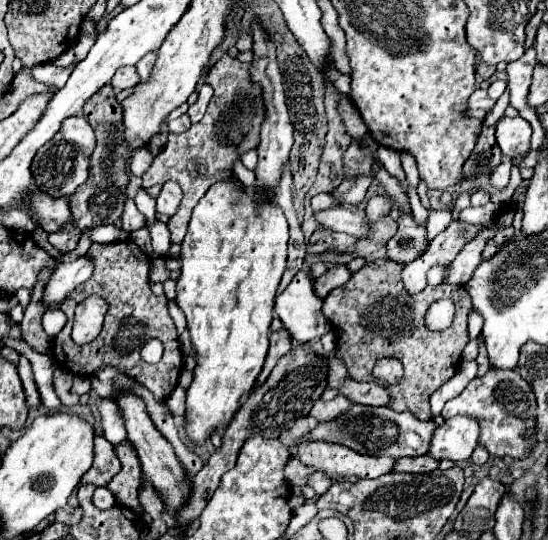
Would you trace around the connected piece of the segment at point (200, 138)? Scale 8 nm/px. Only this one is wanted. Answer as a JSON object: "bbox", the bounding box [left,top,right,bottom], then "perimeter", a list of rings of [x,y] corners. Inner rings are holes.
{"bbox":[142,55,265,243],"perimeter":[[[223,55],[219,59],[219,63],[215,63],[211,67],[211,71],[207,73],[207,83],[215,89],[215,95],[209,101],[209,107],[207,107],[203,119],[199,123],[191,125],[181,135],[169,133],[165,149],[155,157],[153,165],[142,176],[143,188],[163,184],[166,181],[175,181],[183,189],[181,205],[167,223],[173,243],[183,241],[193,207],[199,203],[199,199],[205,195],[205,191],[213,183],[233,181],[243,187],[243,183],[233,175],[233,163],[239,161],[243,153],[257,149],[261,121],[265,119],[265,103],[261,97],[263,91],[257,83],[253,83],[249,67],[251,67],[251,63],[241,63],[239,59],[233,59],[229,55]],[[217,125],[231,125],[229,133],[221,135],[217,131]]]}

